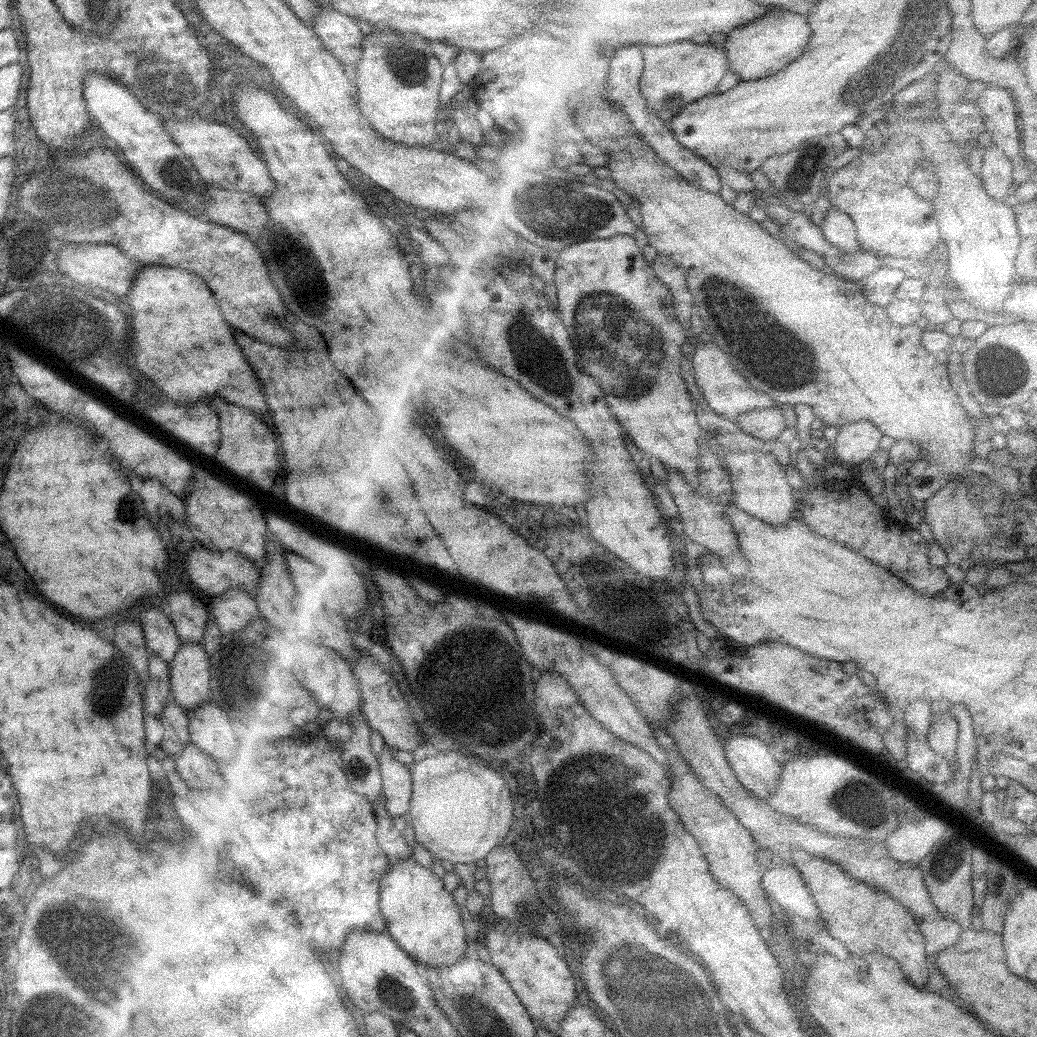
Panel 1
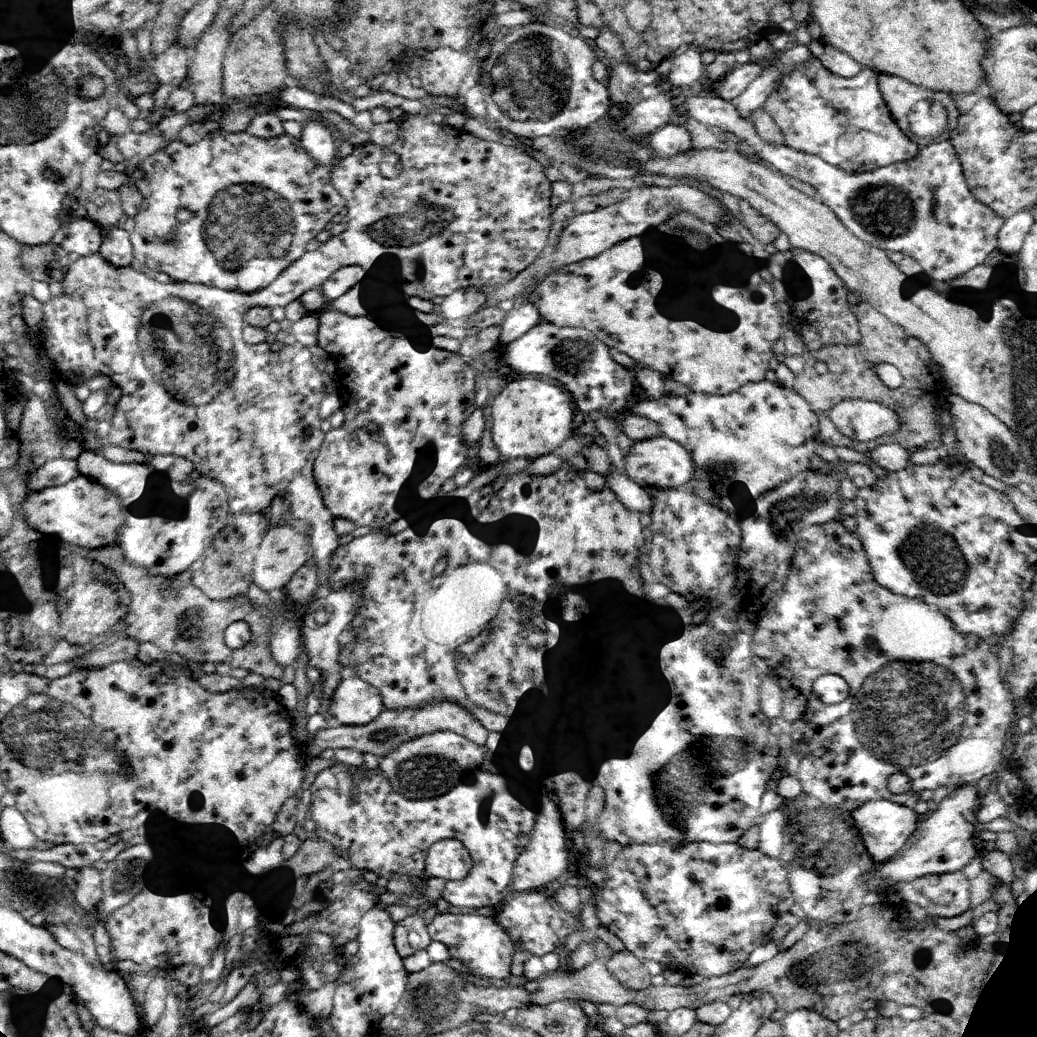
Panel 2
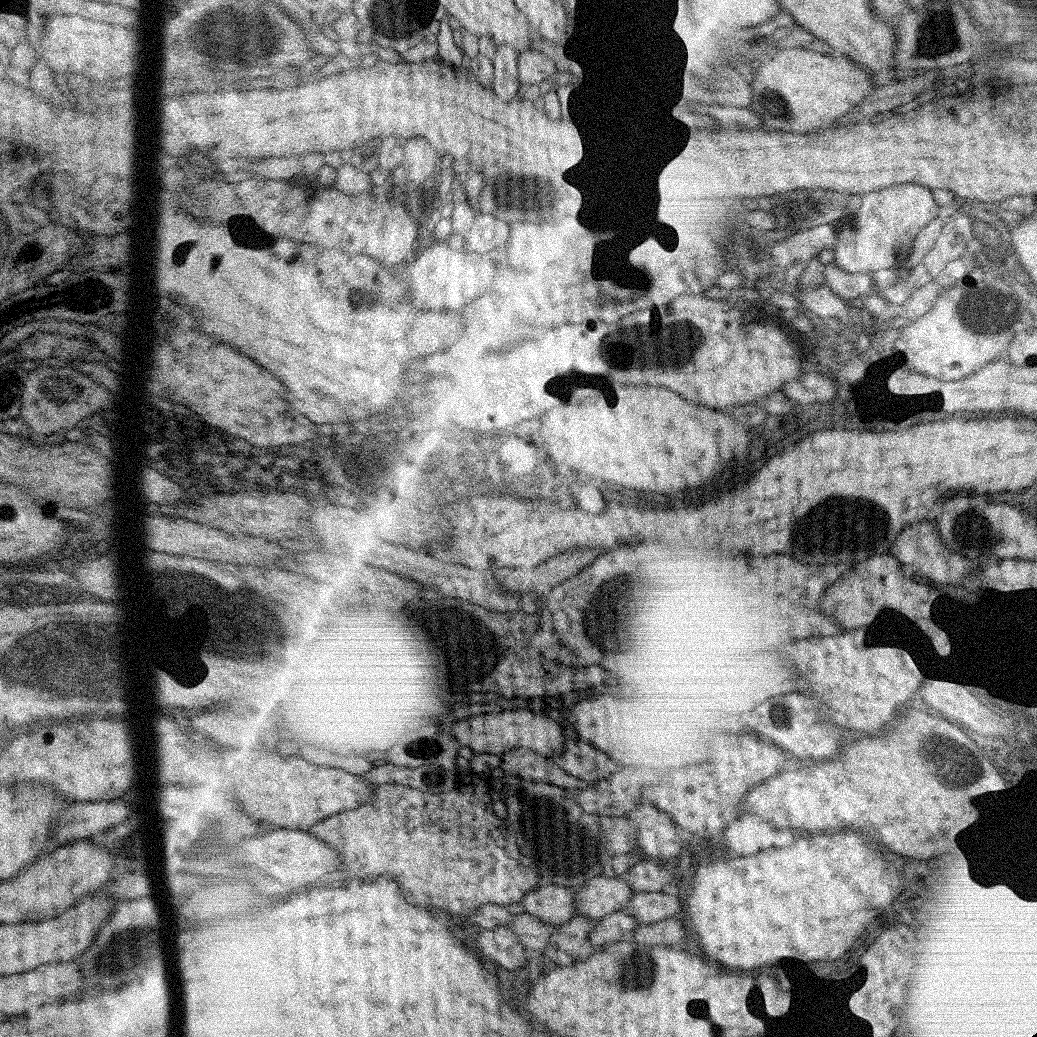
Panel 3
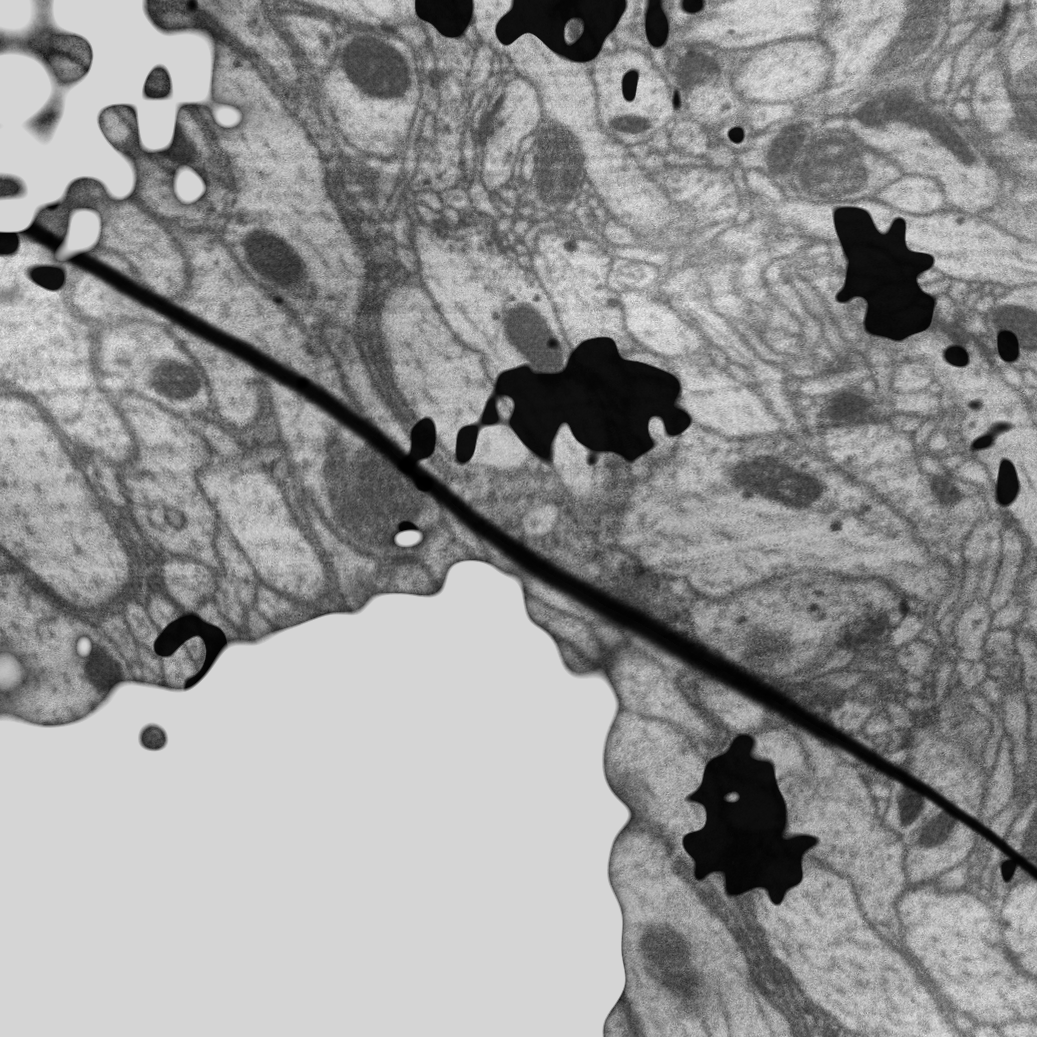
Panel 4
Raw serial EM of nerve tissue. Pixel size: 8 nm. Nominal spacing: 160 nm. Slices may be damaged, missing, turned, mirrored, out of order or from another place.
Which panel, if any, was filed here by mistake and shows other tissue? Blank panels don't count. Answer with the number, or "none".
2

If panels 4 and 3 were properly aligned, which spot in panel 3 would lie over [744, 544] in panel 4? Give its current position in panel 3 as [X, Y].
[348, 369]

